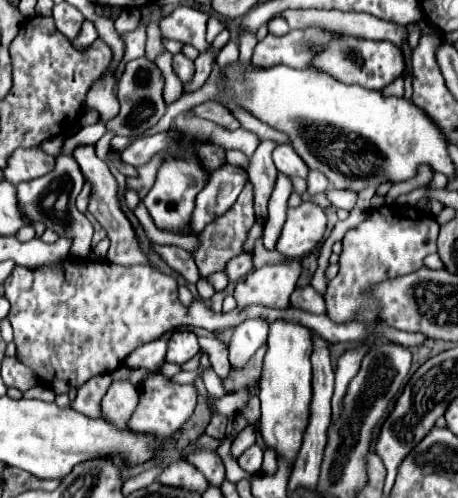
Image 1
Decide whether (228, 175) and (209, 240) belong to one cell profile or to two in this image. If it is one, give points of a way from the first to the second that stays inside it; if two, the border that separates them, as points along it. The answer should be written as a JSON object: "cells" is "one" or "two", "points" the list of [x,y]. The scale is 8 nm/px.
{"cells":"two","points":[[199,235],[212,221],[221,217],[236,202],[245,184],[249,182]]}

